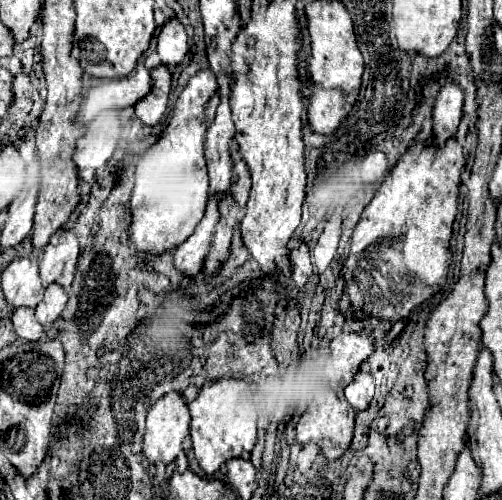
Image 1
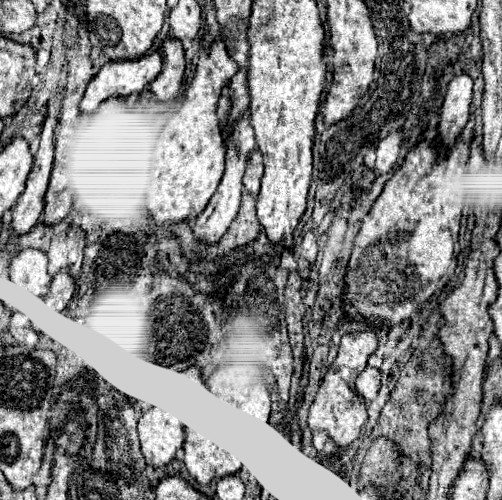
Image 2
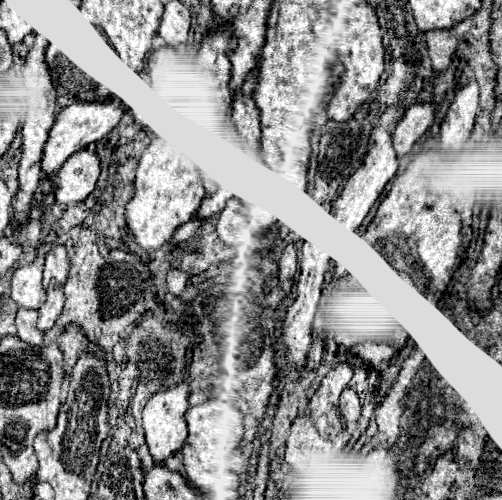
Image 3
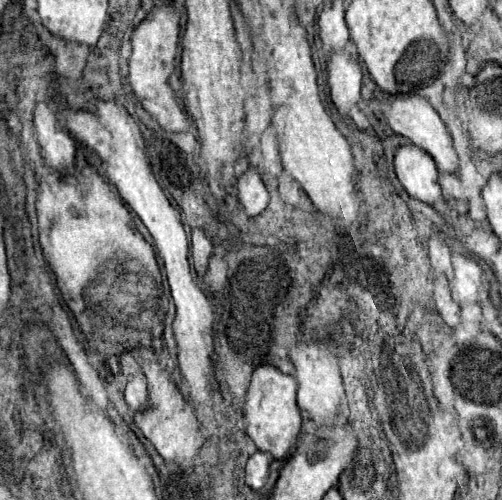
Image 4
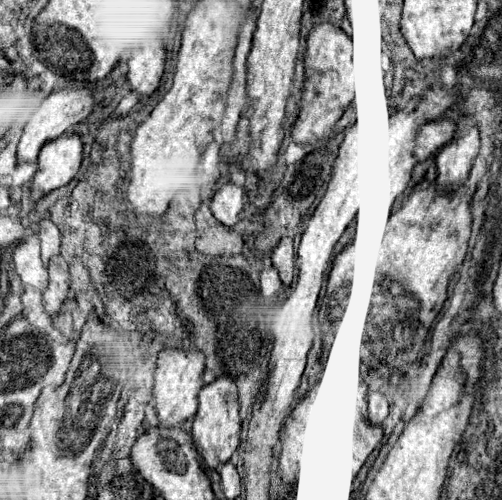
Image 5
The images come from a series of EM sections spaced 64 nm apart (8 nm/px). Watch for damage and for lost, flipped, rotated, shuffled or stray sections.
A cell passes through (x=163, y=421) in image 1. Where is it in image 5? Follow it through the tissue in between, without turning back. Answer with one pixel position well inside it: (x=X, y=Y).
(x=180, y=377)

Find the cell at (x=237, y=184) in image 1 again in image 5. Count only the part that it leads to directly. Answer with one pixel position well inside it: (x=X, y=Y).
(x=227, y=207)

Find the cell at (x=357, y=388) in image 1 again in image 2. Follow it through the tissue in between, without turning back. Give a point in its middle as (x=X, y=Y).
(x=369, y=382)

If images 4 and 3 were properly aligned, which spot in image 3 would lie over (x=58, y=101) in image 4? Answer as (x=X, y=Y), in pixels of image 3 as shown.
(x=454, y=90)

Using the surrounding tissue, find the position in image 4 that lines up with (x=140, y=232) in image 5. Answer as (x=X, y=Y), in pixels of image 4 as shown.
(x=339, y=222)

